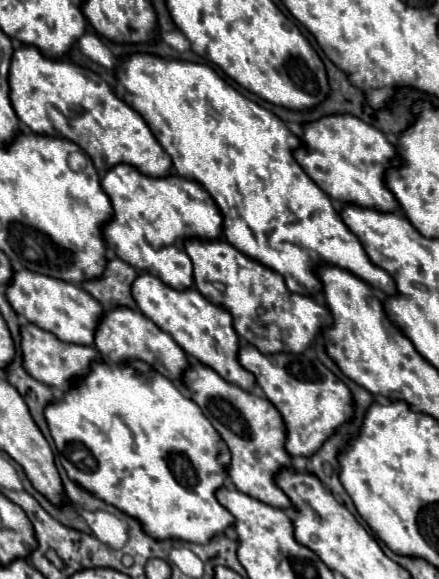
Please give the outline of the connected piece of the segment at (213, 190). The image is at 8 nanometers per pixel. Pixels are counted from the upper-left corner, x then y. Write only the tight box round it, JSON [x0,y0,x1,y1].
[115,54,397,298]

